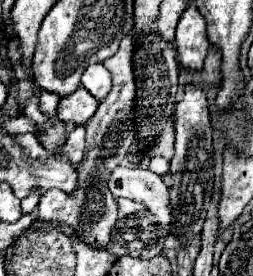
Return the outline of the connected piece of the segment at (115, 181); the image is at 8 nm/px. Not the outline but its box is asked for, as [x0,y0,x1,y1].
[108,168,171,224]

